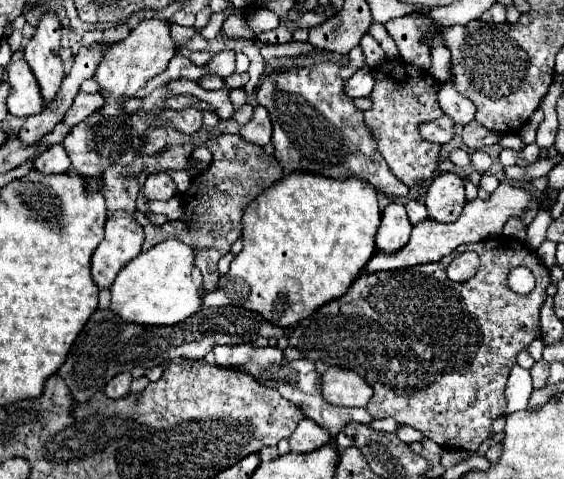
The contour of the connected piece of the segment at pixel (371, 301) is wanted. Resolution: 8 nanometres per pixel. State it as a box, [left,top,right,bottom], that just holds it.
[283,237,547,451]

